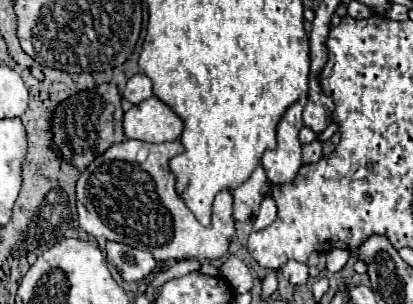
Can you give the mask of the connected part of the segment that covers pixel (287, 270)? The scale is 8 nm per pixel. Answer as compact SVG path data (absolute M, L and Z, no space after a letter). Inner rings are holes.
M288 261L282 269L280 269L282 277L292 283L292 285L302 285L308 281L308 267L306 263L298 263L298 261Z

